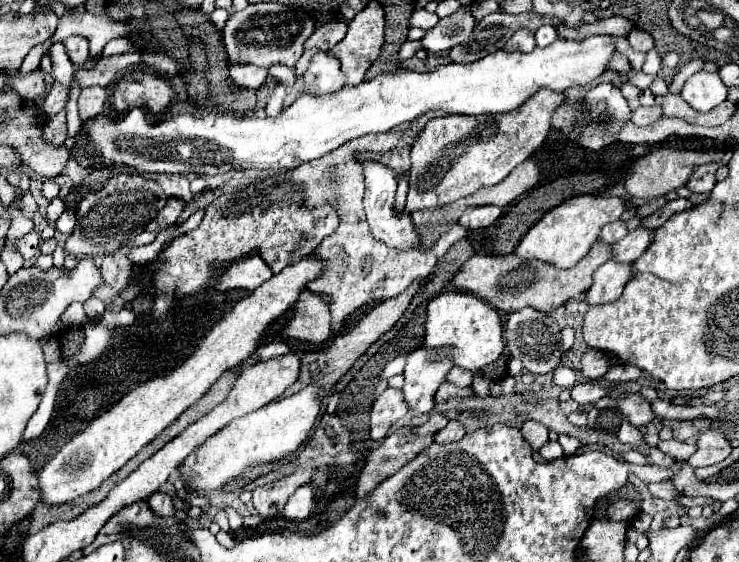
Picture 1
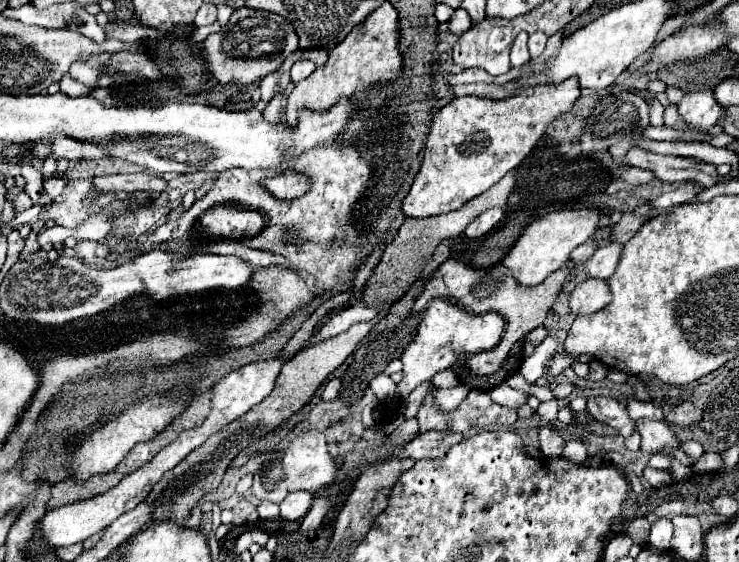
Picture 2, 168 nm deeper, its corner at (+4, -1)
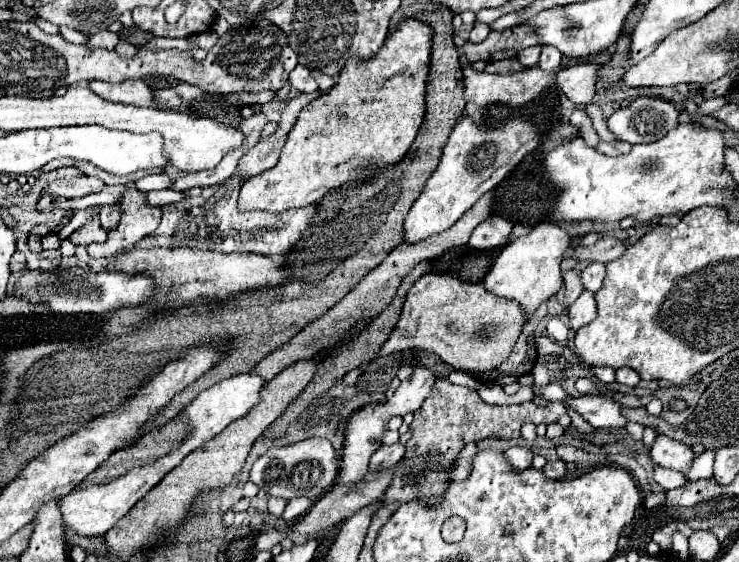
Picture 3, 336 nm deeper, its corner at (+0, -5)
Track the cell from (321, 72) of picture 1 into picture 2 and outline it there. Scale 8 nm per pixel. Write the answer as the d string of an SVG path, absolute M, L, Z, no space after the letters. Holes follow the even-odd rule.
M302 59L302 61L296 61L296 63L292 65L290 75L292 75L292 81L294 81L294 83L298 83L298 81L306 79L306 77L308 77L312 71L314 71L314 63L312 63L312 61Z

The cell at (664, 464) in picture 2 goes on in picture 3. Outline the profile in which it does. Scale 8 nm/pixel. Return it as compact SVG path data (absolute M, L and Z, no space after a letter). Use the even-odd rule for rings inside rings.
M706 449L702 455L698 455L694 459L694 465L690 467L690 471L688 471L686 477L690 481L694 481L694 479L712 479L714 477L712 465L714 465L714 451Z

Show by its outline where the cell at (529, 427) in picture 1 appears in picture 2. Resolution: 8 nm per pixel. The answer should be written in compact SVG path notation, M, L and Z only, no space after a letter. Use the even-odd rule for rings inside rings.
M540 427L538 429L538 441L540 441L540 451L544 457L560 457L564 439L550 427Z

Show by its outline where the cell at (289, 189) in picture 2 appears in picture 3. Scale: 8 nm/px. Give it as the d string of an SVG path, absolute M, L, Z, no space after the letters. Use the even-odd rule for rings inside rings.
M408 19L400 23L400 27L386 39L376 57L372 57L370 61L350 59L342 69L342 73L338 75L336 85L302 109L296 125L288 133L288 141L282 149L278 163L272 169L250 177L242 185L238 207L242 211L258 209L258 211L282 213L288 209L314 205L330 191L336 191L346 183L366 181L374 177L378 171L402 161L424 121L426 113L424 95L430 71L430 53L432 53L432 29L428 29L428 25L422 21Z

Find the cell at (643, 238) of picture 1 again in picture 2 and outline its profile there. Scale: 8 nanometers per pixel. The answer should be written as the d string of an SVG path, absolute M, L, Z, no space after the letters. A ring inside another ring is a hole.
M610 241L608 245L600 247L586 263L584 263L584 271L590 277L596 279L610 279L618 261L620 261L620 253L622 253L622 245L618 245L616 241Z

